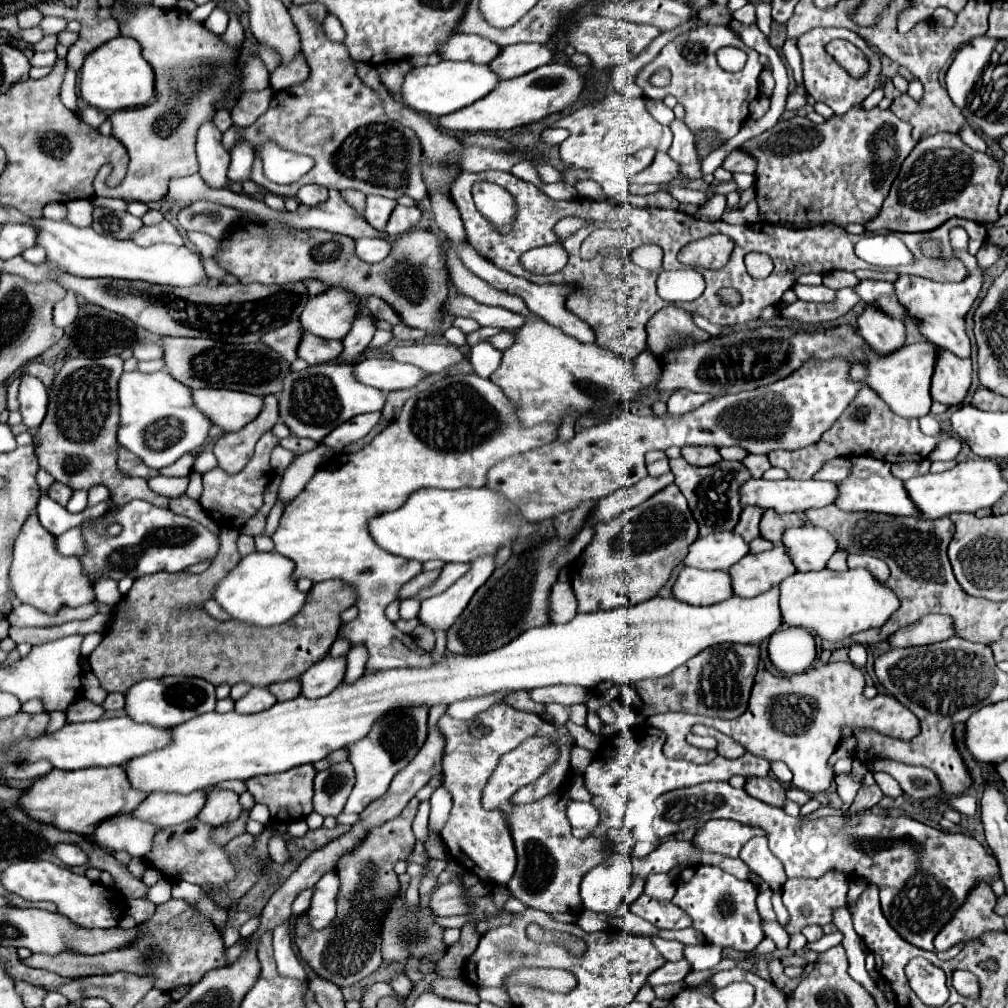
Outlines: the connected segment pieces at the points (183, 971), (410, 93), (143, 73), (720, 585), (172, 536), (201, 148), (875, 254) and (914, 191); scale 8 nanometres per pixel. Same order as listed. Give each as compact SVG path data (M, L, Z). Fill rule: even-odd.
M168 900L166 904L160 904L156 908L156 914L152 920L146 920L146 932L136 940L136 944L130 944L120 950L112 950L106 954L96 956L84 956L76 952L64 952L56 956L46 954L32 954L24 964L32 968L46 968L50 972L56 972L60 976L68 978L80 978L80 976L96 976L96 974L112 974L118 970L132 972L132 974L154 974L156 982L154 988L162 992L170 992L176 986L184 984L196 984L202 980L202 976L214 968L224 968L224 942L220 934L214 930L214 924L210 918L206 918L202 912L198 912L192 904L186 900Z
M444 60L436 66L418 66L410 70L404 80L402 98L404 98L404 104L416 112L444 116L444 114L452 114L460 108L474 104L476 100L490 94L498 84L500 84L500 76L492 72L488 64Z
M116 36L88 54L80 70L80 96L86 104L102 112L146 106L156 96L156 92L152 66L148 66L144 56L140 54L140 44L134 38Z
M682 568L674 584L674 596L694 606L708 606L732 598L730 574L724 570Z
M134 500L122 506L116 514L96 520L92 528L82 528L82 536L90 552L86 556L80 556L80 560L92 582L96 582L100 576L120 580L124 576L140 578L140 576L154 574L160 570L182 572L184 568L192 564L216 558L218 548L220 548L218 534L210 532L200 522L178 516L166 508L152 506L144 500ZM108 522L120 522L124 526L122 534L114 538L106 536L104 528Z
M204 122L198 130L198 142L196 142L196 154L200 164L200 176L202 180L212 188L224 188L228 184L228 164L230 154L220 144L220 130L216 130L214 122Z
M892 234L866 236L856 244L856 254L872 266L908 266L914 264L912 252Z
M948 132L928 136L916 144L912 154L908 154L888 198L884 200L882 212L870 220L866 228L926 234L954 216L974 220L978 224L996 222L1000 218L1000 174L1002 168L990 154L972 150L960 136Z

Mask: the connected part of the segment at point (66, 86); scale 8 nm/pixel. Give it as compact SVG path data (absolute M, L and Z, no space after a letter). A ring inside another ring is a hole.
M66 70L66 78L64 78L64 84L62 84L60 96L62 96L64 106L76 112L76 108L78 108L78 94L76 94L76 72L74 70Z

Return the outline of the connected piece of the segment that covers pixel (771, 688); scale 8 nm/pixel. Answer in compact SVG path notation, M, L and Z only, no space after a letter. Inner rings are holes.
M828 662L820 668L810 668L802 674L794 676L776 676L768 670L758 670L750 694L750 702L746 712L740 718L734 720L720 720L720 718L710 718L710 716L696 716L696 714L682 714L682 712L668 712L668 714L656 714L648 718L648 724L660 728L666 734L666 744L664 744L664 754L668 758L682 758L696 764L705 764L715 758L715 750L703 750L691 746L684 738L690 732L694 724L704 724L720 730L722 734L734 738L738 744L748 746L750 754L756 754L768 762L784 762L794 774L792 786L808 792L808 794L818 794L830 788L832 778L834 778L834 768L828 764L828 758L834 754L842 740L842 728L848 726L852 732L858 728L870 728L880 734L888 734L892 738L900 740L912 740L916 734L920 734L920 720L906 708L902 706L896 698L888 694L878 694L876 698L868 700L862 694L864 688L864 674L852 666L850 662Z

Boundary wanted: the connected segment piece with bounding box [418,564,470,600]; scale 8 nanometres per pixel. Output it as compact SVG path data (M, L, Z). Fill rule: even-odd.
M446 564L444 570L442 570L442 574L440 574L440 578L436 580L436 584L434 584L432 588L424 590L418 598L422 600L422 598L434 596L434 594L438 594L438 592L444 592L450 584L454 584L454 582L456 582L460 576L464 576L468 570L470 570L468 564Z

